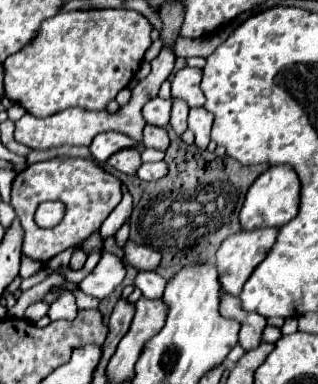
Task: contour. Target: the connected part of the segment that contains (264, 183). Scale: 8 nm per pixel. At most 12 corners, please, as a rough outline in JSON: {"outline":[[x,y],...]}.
{"outline":[[271,166],[251,184],[241,228],[285,226],[299,212],[293,168]]}

